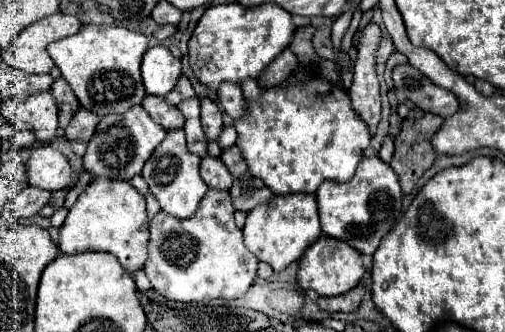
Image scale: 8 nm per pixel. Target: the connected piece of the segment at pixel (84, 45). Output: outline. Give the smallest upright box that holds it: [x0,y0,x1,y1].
[47,25,149,115]

